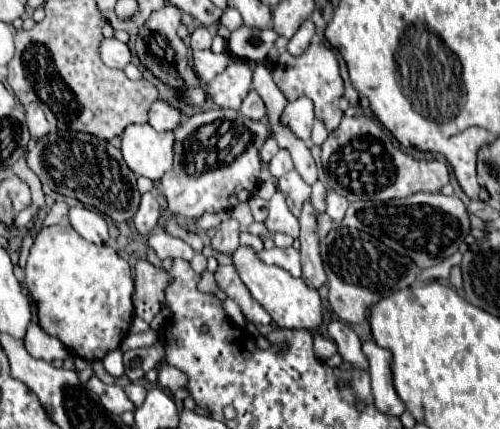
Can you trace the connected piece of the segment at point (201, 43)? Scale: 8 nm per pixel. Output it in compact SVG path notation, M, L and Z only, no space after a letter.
M198 27L190 35L190 39L192 39L192 43L190 43L192 49L210 49L210 45L212 45L212 33L206 27Z

